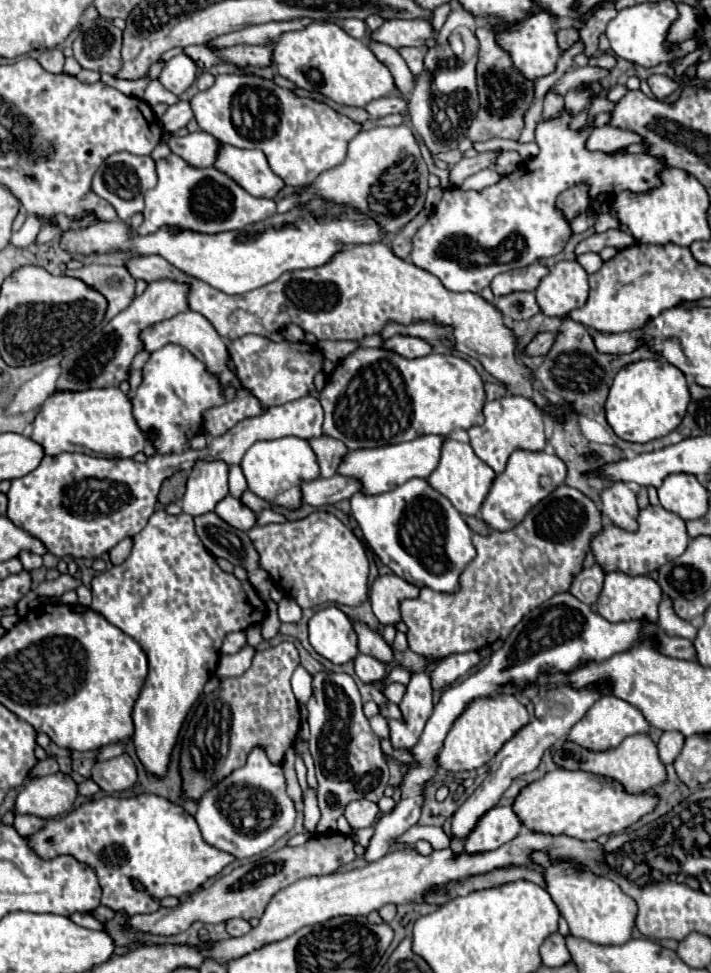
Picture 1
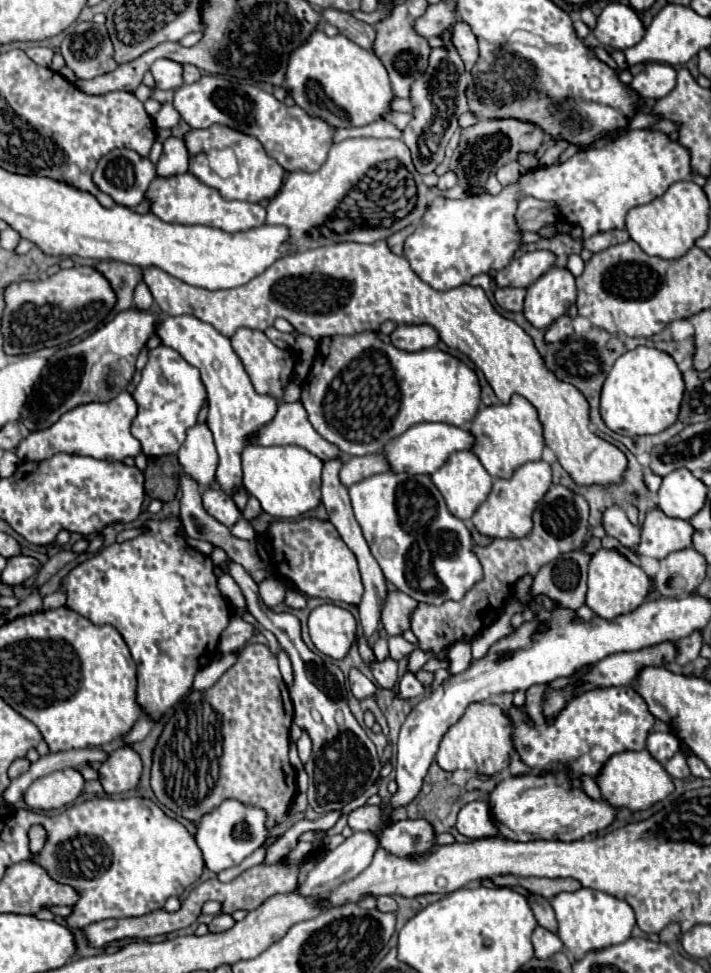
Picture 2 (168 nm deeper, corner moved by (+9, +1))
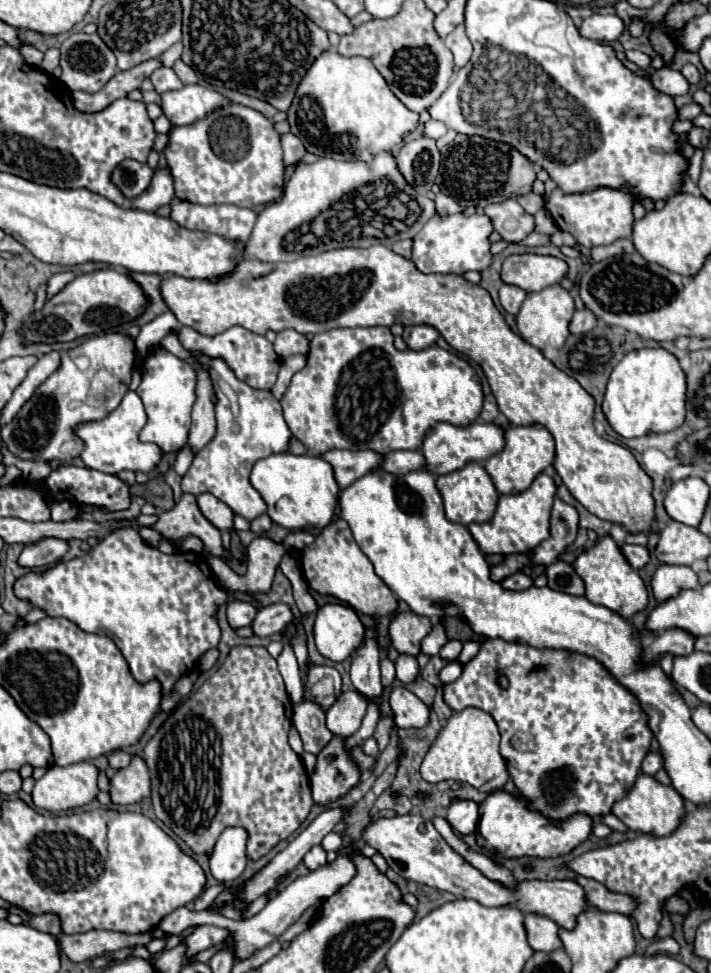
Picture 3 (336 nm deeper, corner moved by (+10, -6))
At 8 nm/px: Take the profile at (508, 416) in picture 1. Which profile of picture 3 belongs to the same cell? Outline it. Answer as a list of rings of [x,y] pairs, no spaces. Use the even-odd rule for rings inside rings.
[[[507,424],[503,426],[503,434],[505,434],[505,448],[487,458],[483,462],[483,468],[491,476],[499,494],[517,494],[523,492],[535,480],[535,476],[553,462],[555,442],[553,436],[547,432],[547,428],[541,424],[529,424],[529,426]]]

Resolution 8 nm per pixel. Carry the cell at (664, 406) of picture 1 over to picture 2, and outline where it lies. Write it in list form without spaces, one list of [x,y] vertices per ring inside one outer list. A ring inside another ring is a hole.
[[[636,347],[616,359],[604,387],[600,413],[604,423],[620,435],[654,435],[668,429],[680,411],[684,379],[674,359],[656,347]]]

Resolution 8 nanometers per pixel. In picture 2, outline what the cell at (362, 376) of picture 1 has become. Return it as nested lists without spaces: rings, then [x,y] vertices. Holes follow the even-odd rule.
[[[356,333],[354,337],[324,337],[318,343],[314,365],[302,383],[300,403],[312,427],[348,455],[368,455],[382,451],[386,441],[402,435],[408,427],[424,421],[440,421],[462,427],[470,423],[480,407],[480,383],[474,369],[438,347],[408,353],[378,339],[376,333]]]

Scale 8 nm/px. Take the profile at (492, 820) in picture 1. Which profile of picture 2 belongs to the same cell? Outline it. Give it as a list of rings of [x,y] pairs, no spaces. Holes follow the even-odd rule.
[[[472,801],[460,809],[456,829],[470,839],[486,839],[498,835],[498,829],[492,821],[490,805],[486,801]]]

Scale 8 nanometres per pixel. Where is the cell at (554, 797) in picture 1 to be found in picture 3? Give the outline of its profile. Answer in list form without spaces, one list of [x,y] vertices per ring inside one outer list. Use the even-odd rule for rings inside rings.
[[[505,790],[491,792],[483,800],[479,810],[481,810],[479,832],[477,832],[479,844],[487,850],[495,850],[497,856],[505,856],[505,858],[521,858],[521,856],[555,858],[555,856],[563,856],[563,854],[569,854],[581,842],[585,842],[593,830],[593,818],[587,814],[573,814],[573,816],[557,822],[557,820],[543,816],[541,812],[531,810],[529,800],[513,796]]]

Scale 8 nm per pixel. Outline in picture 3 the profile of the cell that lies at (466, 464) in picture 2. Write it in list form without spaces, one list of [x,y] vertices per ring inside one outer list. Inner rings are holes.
[[[469,462],[465,468],[461,468],[457,472],[439,476],[437,478],[437,490],[443,498],[447,520],[451,520],[455,524],[463,524],[463,526],[467,526],[471,522],[489,520],[495,512],[495,504],[499,498],[499,492],[495,490],[489,474],[485,472],[483,464],[479,464],[479,462]]]

